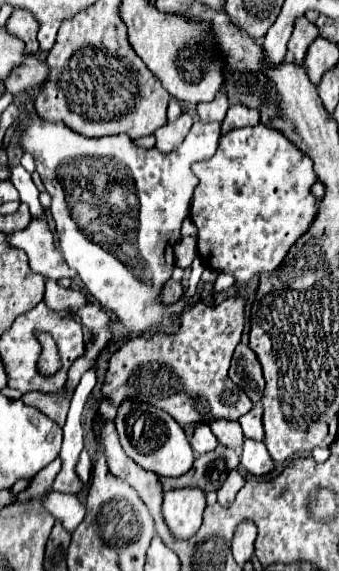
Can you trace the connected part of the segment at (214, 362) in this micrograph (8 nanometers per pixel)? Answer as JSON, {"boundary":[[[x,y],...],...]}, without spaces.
{"boundary":[[[231,297],[221,305],[209,307],[195,303],[179,317],[179,329],[175,333],[143,333],[127,339],[109,359],[109,369],[101,387],[101,395],[115,407],[121,407],[125,399],[139,399],[167,411],[187,435],[201,423],[213,419],[237,421],[251,411],[253,403],[229,379],[229,363],[233,349],[241,343],[245,329],[245,299]]]}

